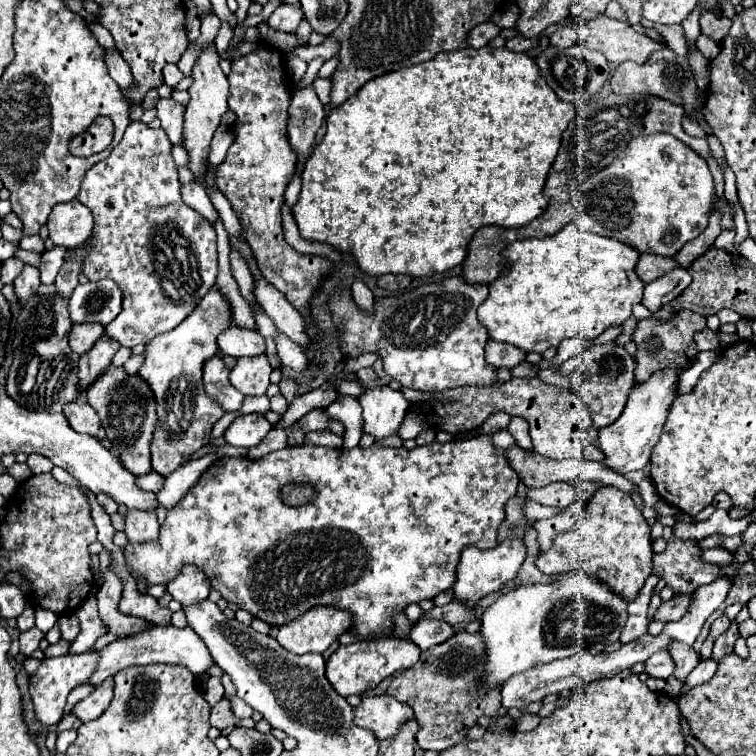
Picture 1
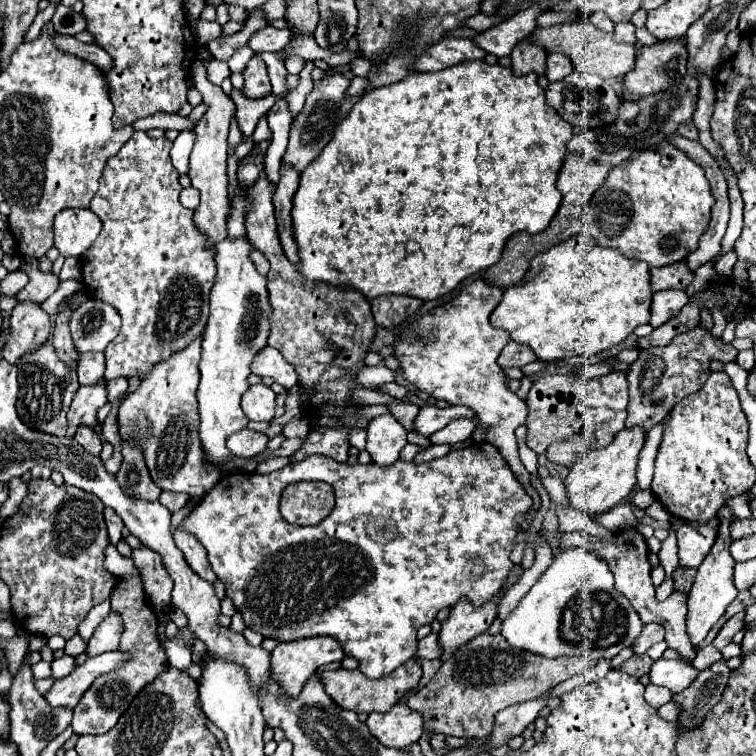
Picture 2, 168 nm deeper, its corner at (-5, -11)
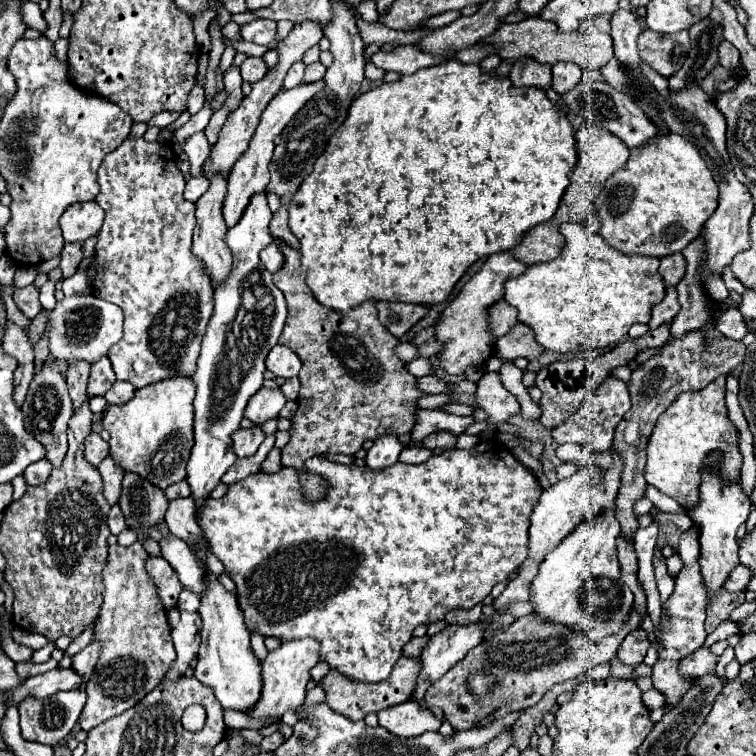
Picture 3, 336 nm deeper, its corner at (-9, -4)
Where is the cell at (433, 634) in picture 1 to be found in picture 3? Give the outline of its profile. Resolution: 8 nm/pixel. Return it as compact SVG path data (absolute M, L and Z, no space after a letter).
M422 636L422 638L412 638L406 646L404 646L404 656L420 656L422 654L422 650L424 650L424 646L428 644L428 640L430 640L430 636Z

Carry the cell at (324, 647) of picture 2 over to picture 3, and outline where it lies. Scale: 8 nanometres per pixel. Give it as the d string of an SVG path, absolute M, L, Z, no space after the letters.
M300 638L300 640L288 640L288 642L282 642L276 650L272 650L272 652L268 652L268 656L262 660L262 696L260 696L260 704L256 704L256 708L252 708L252 712L248 712L248 714L252 714L254 718L276 718L276 720L280 720L282 718L282 714L284 712L288 712L288 710L294 710L294 708L298 708L300 704L304 704L304 698L306 698L306 684L308 684L308 680L310 680L310 670L316 666L316 662L320 660L320 642L316 642L314 638Z

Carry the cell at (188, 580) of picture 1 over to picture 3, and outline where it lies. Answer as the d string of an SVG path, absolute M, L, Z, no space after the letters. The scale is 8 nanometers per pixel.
M194 498L172 500L168 510L166 510L166 524L174 536L192 544L192 548L196 548L196 552L208 550L208 542L204 542L202 528L198 526L198 520L196 520Z

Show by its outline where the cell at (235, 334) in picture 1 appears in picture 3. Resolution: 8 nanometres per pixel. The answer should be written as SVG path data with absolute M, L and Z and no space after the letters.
M276 344L276 346L270 350L268 358L266 358L266 368L268 368L270 372L274 372L276 376L294 378L294 376L298 376L300 368L302 368L302 362L300 362L300 358L298 358L290 348Z

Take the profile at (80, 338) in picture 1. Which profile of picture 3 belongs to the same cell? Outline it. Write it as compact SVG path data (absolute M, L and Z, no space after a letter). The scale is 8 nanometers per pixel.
M102 356L98 362L90 368L90 380L88 380L88 394L90 396L104 396L106 390L114 384L116 374L112 370L112 364L106 356Z

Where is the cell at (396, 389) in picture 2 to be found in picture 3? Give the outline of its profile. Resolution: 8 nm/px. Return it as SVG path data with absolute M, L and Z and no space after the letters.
M424 376L416 380L418 390L422 390L424 394L442 394L442 392L450 392L448 386L444 382L440 382L436 376Z

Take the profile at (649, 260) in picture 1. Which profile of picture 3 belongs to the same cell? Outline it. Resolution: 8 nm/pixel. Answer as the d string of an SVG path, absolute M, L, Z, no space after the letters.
M680 252L660 258L658 272L664 278L666 286L678 286L680 278L684 278L684 270L686 270L686 260L684 260L684 256Z

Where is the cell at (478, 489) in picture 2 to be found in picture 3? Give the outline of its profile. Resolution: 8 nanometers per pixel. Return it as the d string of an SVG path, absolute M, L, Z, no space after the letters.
M496 438L480 440L472 450L446 450L440 456L430 456L422 464L404 464L396 462L382 470L372 470L366 466L344 466L338 462L328 460L326 456L314 456L306 460L306 468L314 474L320 474L328 480L330 490L324 500L312 504L306 504L304 496L296 488L298 472L296 468L282 468L276 474L264 474L256 472L246 476L244 480L230 484L228 492L214 500L208 498L204 506L198 512L198 524L204 530L210 550L220 558L220 562L226 568L226 574L236 584L238 604L244 612L244 622L250 630L260 632L262 636L276 636L280 640L296 640L304 636L316 638L322 648L322 660L330 664L330 668L336 668L338 672L346 674L352 680L362 682L380 682L386 680L396 664L396 660L402 656L404 646L412 638L412 630L418 624L432 624L436 620L442 620L444 614L452 608L474 608L480 604L486 596L490 596L490 590L508 578L508 574L518 568L526 556L528 556L528 526L530 526L530 514L534 510L534 504L540 498L542 486L532 476L532 472L520 464L514 454Z

